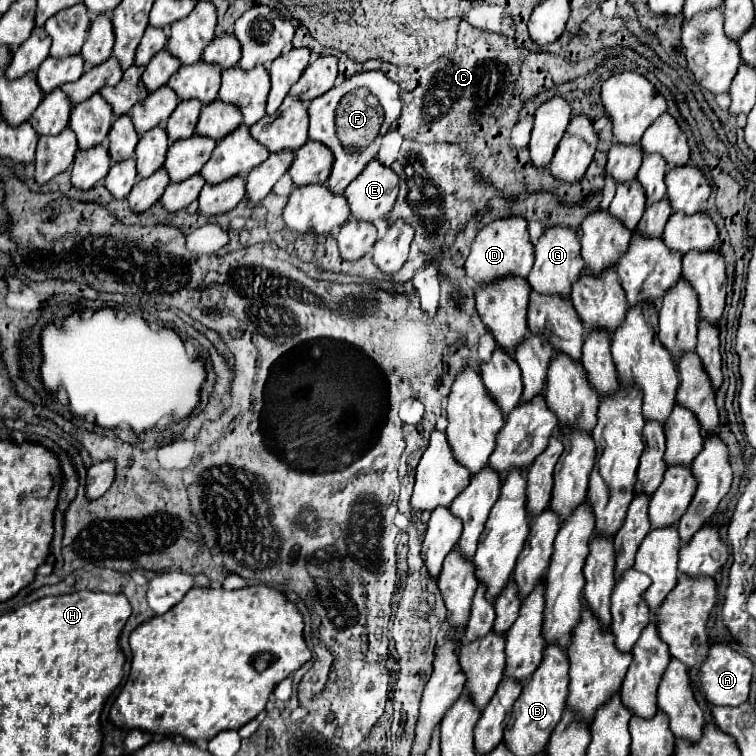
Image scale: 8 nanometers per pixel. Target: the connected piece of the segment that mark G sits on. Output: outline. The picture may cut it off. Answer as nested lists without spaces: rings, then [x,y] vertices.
[[[550,227],[544,231],[544,235],[540,237],[540,241],[534,249],[536,249],[534,251],[536,261],[534,261],[534,269],[528,275],[532,289],[538,295],[570,297],[572,283],[576,283],[586,273],[586,265],[580,257],[580,243],[576,239],[576,231],[568,229],[568,227]]]

